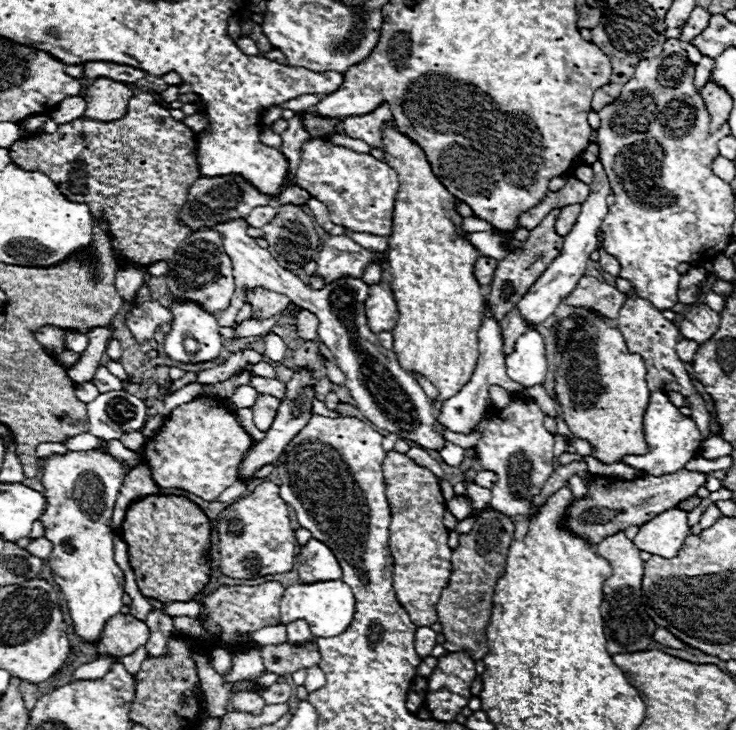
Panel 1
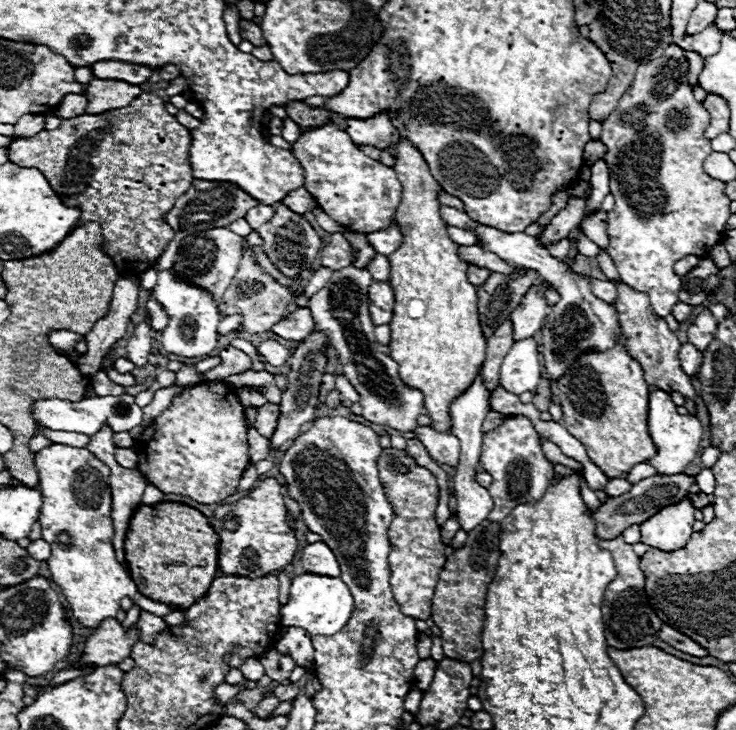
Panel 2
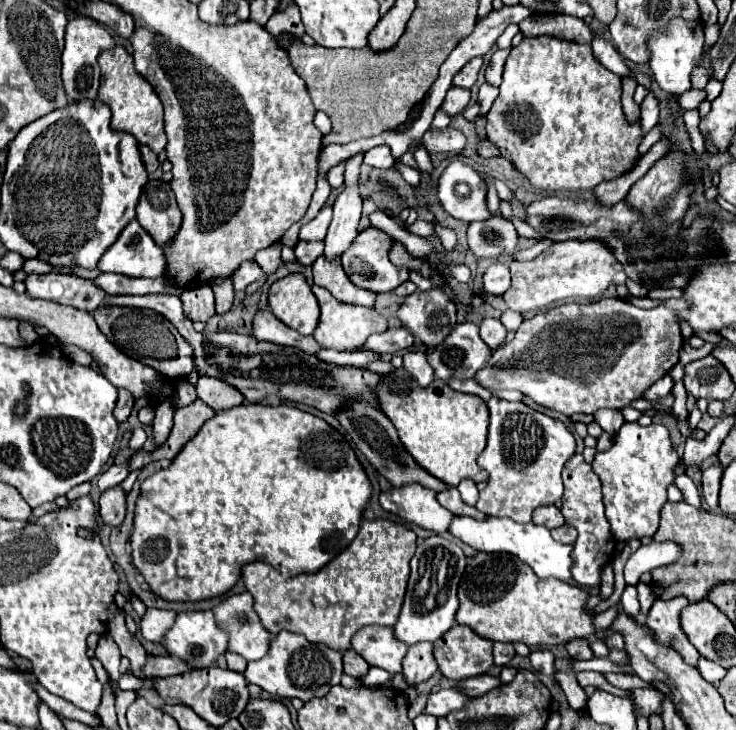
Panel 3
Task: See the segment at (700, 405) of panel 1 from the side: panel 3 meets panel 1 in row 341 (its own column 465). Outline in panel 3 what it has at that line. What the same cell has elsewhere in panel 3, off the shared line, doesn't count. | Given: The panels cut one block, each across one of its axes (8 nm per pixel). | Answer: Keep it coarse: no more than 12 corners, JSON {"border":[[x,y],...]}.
{"border":[[462,624],[434,642],[440,672],[458,682],[494,666],[492,642]]}

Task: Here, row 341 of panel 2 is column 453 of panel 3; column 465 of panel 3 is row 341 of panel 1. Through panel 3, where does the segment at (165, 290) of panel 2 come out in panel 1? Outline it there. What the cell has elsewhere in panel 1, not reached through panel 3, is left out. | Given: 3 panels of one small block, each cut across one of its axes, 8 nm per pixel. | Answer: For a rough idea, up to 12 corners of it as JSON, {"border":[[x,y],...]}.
{"border":[[170,300],[164,352],[178,362],[220,356],[218,320]]}

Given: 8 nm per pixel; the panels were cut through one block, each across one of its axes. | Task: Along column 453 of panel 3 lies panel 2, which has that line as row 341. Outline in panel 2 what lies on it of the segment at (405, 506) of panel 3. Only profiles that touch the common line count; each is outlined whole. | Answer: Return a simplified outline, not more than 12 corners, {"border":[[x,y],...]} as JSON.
{"border":[[528,290],[510,316],[514,342],[542,328],[550,306],[544,294]]}

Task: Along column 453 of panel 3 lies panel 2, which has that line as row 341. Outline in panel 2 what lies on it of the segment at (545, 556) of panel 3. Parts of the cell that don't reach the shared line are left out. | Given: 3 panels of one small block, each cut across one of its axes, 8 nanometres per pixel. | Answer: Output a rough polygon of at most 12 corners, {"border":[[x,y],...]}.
{"border":[[532,338],[516,342],[500,366],[510,394],[534,392],[542,366]]}

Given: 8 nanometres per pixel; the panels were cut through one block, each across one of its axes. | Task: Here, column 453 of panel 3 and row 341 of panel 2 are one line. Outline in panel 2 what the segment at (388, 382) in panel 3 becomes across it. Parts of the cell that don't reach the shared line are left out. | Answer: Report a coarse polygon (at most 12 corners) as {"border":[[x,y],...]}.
{"border":[[398,142],[388,348],[432,428],[486,360],[478,292],[422,154]]}

